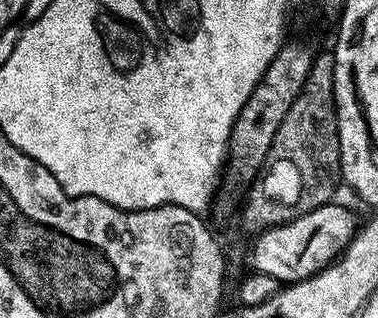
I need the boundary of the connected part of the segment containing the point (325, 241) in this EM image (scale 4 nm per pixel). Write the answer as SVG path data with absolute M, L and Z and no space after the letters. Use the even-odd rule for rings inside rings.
M327 204L300 216L283 226L272 226L263 230L250 246L250 262L257 273L272 276L279 284L308 280L329 266L346 245L354 239L356 221L346 206Z

